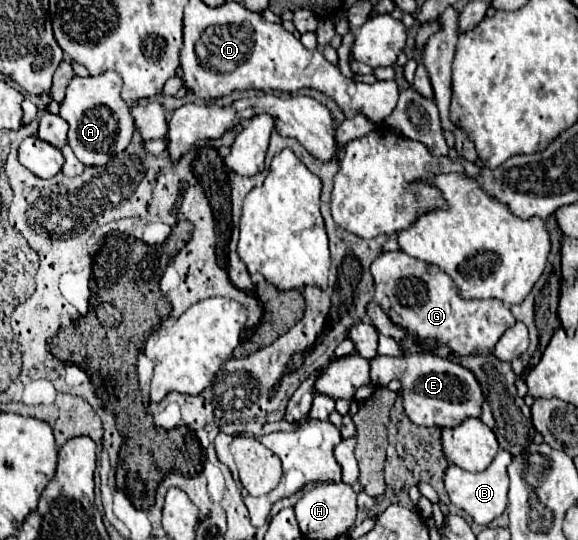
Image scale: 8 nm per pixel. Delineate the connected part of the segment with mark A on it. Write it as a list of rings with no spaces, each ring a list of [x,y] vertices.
[[[106,71],[98,77],[74,77],[66,87],[60,117],[70,125],[68,145],[84,165],[106,165],[114,155],[124,151],[132,139],[134,121],[128,105],[120,99],[120,91],[122,77],[114,71]]]

